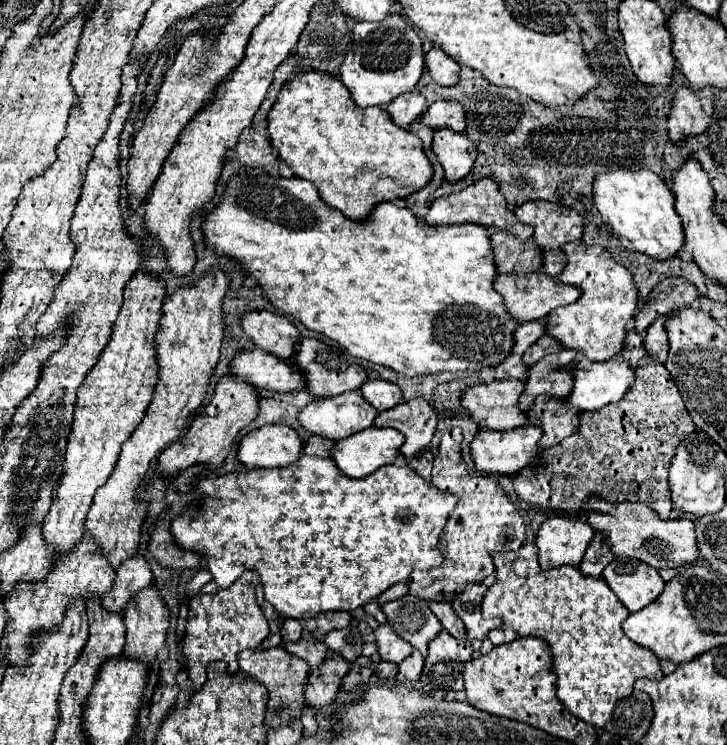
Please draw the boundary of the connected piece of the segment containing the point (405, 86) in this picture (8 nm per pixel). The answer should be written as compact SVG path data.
M389 15L383 21L361 21L353 27L351 53L341 63L341 81L359 107L377 105L385 109L395 97L415 89L423 73L421 39L401 15Z

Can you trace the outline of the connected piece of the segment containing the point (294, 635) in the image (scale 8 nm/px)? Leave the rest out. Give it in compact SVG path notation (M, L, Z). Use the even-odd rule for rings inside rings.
M285 619L283 627L279 631L279 637L281 637L281 641L285 641L285 639L301 639L301 623Z

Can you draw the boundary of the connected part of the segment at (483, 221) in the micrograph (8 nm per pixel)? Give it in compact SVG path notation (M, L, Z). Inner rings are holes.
M481 179L469 187L465 187L459 193L451 193L447 197L439 197L433 201L429 213L425 215L425 223L427 225L459 225L459 223L477 223L483 225L487 229L503 229L511 235L519 235L523 241L527 241L533 233L531 225L523 223L523 231L521 231L521 223L515 219L515 215L507 209L507 203L503 199L503 195L499 193L499 187L493 179Z

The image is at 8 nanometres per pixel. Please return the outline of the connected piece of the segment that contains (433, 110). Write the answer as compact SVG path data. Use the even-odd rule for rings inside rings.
M435 101L421 117L419 123L431 129L451 129L461 133L465 129L465 113L459 103Z

